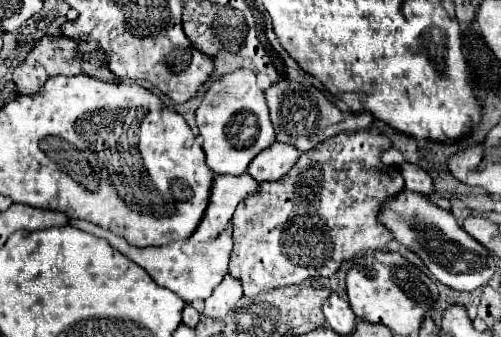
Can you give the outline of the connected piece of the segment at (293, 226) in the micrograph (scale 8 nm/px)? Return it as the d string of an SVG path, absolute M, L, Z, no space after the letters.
M370 128L370 130L356 130L356 132L350 132L350 134L338 134L334 138L328 138L326 142L320 142L314 150L310 150L306 154L306 160L304 164L294 164L294 168L290 170L290 174L282 176L280 180L272 180L272 182L262 182L260 184L260 194L256 196L250 196L246 202L242 202L242 206L238 206L238 210L234 212L234 218L232 218L232 224L234 224L234 248L232 248L232 260L230 260L230 274L234 274L242 286L244 286L244 294L246 296L256 296L260 292L268 292L268 290L274 290L274 288L280 288L280 286L290 286L290 284L298 284L310 276L332 276L344 260L350 260L354 254L362 252L362 250L372 250L372 248L382 248L386 246L388 242L394 240L392 232L382 224L378 222L378 210L382 210L382 204L394 196L400 194L400 190L404 188L404 182L402 182L402 176L398 174L398 170L390 168L390 166L384 166L380 162L380 148L390 148L390 140L386 136L382 136L376 128Z

